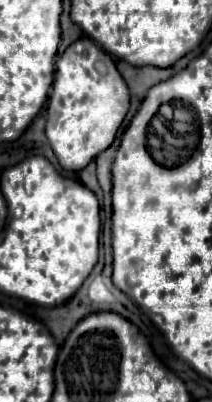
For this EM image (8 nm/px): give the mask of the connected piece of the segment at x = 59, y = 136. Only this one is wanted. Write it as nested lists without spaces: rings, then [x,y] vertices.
[[[79,38],[57,60],[55,84],[53,84],[49,104],[47,104],[47,128],[45,128],[45,132],[47,132],[49,144],[51,144],[59,164],[61,164],[61,168],[69,170],[69,172],[83,170],[99,152],[103,152],[111,146],[127,110],[129,110],[129,90],[127,90],[125,80],[117,72],[115,62],[105,60],[107,68],[105,68],[105,72],[99,72],[97,58],[103,60],[103,58],[111,58],[111,56],[105,54],[91,38]]]

